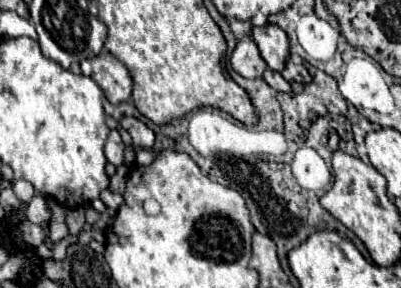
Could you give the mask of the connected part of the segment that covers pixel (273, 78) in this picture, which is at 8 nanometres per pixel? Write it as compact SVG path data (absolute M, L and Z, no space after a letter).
M267 69L265 71L265 75L263 75L263 79L269 83L269 87L273 87L275 91L285 91L285 93L291 93L291 85L281 77L281 73L277 73L277 71L271 71L271 69Z

